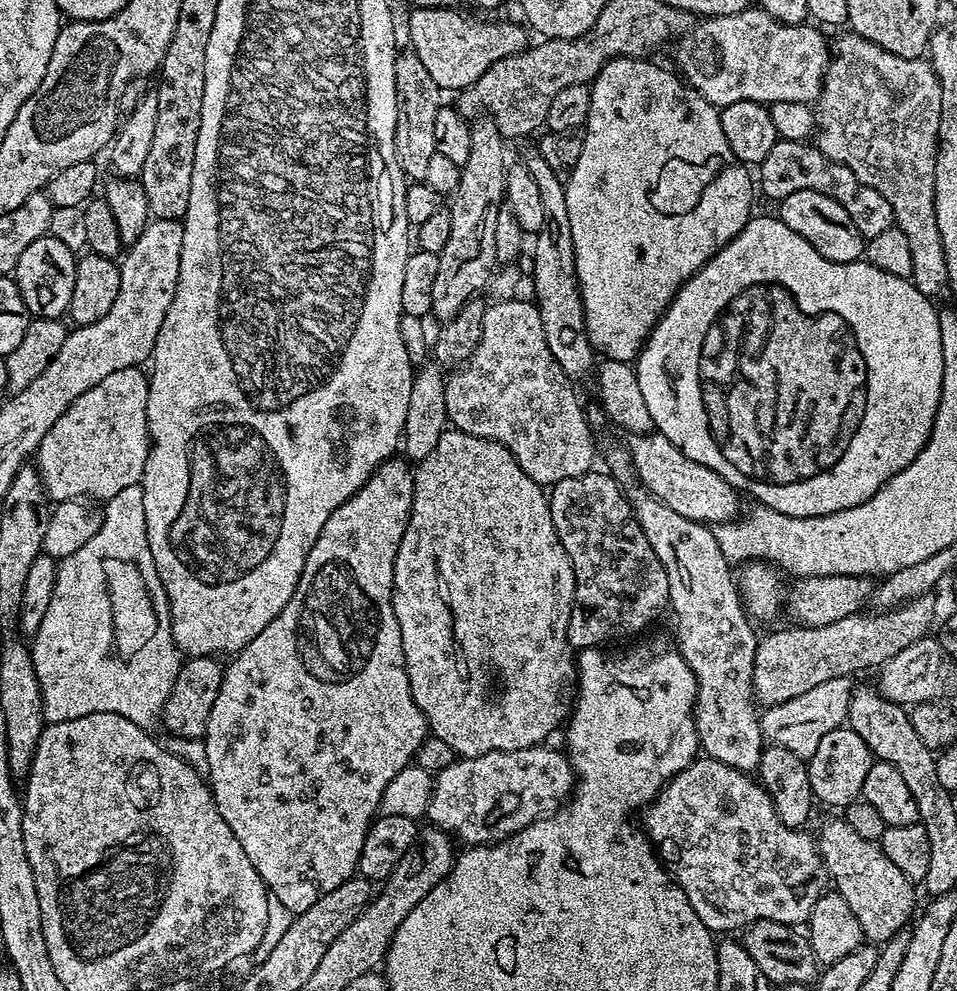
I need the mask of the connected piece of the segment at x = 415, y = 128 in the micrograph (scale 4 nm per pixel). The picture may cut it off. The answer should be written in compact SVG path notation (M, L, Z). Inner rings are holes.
M400 50L396 53L394 62L394 86L398 98L398 122L396 123L396 157L400 163L400 169L405 177L412 182L423 182L426 178L426 169L430 158L436 153L434 142L434 118L442 107L442 90L430 78L425 64L418 59L418 54L411 50Z

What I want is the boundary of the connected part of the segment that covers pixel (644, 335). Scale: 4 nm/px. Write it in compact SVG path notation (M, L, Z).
M619 56L617 60L611 60L610 62L606 62L606 66L602 66L602 70L597 74L596 79L593 80L590 85L592 89L592 93L590 94L590 114L588 115L587 124L585 124L582 129L582 154L578 154L578 166L574 166L574 170L566 178L566 210L570 210L570 234L574 234L576 277L580 283L580 293L582 294L582 306L584 307L588 337L590 338L593 349L595 349L601 357L610 360L627 360L629 362L635 361L636 357L640 355L640 349L643 348L646 341L648 341L648 335L652 333L652 328L659 322L664 311L670 307L680 287L685 284L719 248L726 247L727 244L748 225L749 219L754 212L754 209L752 209L752 188L754 192L754 180L753 177L752 180L748 177L749 169L740 163L740 159L734 154L734 150L730 150L730 142L726 142L726 134L722 134L720 109L717 108L715 104L706 102L706 98L702 98L702 94L698 94L698 90L691 88L673 69L672 73L670 69L663 68L660 64L651 64L650 61L651 59L648 58Z

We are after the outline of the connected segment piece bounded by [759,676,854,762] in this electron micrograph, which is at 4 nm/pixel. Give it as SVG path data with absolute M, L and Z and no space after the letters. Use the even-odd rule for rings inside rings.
M853 677L830 678L830 682L822 682L814 686L814 690L806 690L806 694L798 694L798 698L790 698L790 702L767 705L759 713L760 730L764 734L765 741L778 747L785 747L805 762L808 761L814 750L818 750L822 738L830 734L830 730L845 727L853 691Z

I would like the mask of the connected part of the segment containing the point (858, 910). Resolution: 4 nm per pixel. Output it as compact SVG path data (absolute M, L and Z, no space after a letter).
M837 818L821 826L818 847L828 879L835 891L846 898L850 910L854 910L854 918L858 918L858 926L862 926L865 941L882 946L909 927L917 911L913 881L908 880L890 858L886 858L877 841L862 838L847 820Z

